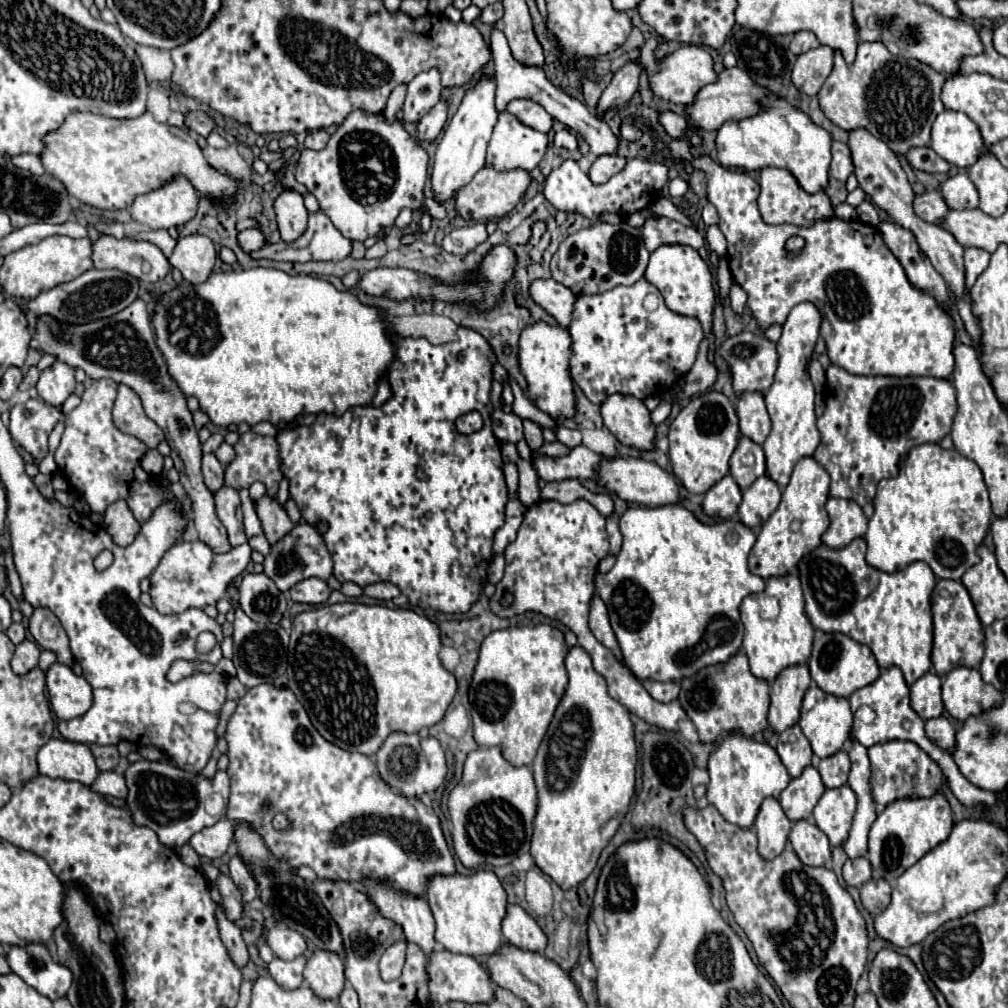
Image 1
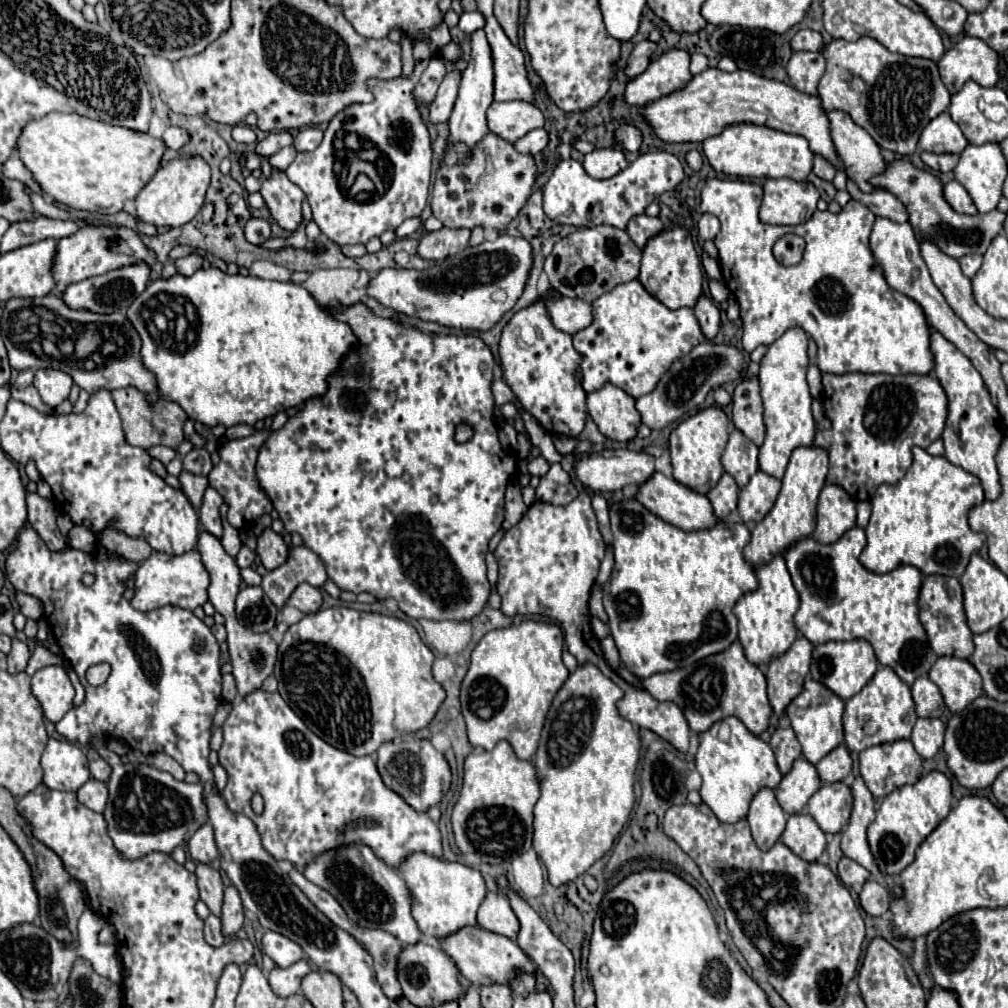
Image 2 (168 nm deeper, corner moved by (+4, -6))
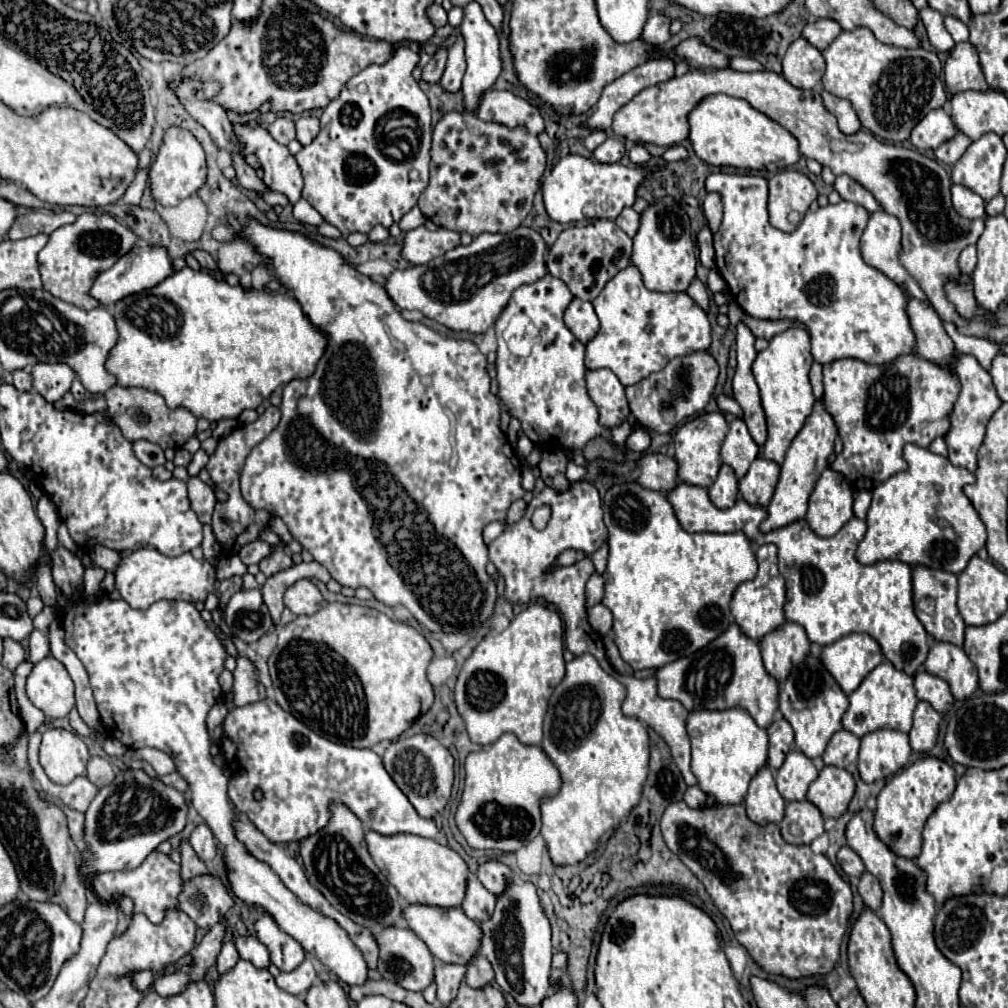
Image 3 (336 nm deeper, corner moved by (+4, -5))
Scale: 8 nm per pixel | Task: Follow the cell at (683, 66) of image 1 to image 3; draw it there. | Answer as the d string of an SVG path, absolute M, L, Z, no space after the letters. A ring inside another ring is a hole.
M652 58L652 60L636 66L634 70L630 70L628 74L620 76L618 80L610 82L604 88L598 104L594 106L594 114L588 118L586 126L598 128L598 130L610 130L612 116L622 106L626 106L644 88L670 80L674 76L674 72L676 72L676 64L670 58Z

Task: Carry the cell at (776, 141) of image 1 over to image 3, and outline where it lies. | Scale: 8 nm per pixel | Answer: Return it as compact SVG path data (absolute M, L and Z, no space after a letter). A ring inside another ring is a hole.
M726 94L704 98L696 110L692 110L688 122L688 138L694 146L694 152L712 166L732 166L752 172L778 172L794 166L802 156L798 140L786 128L754 110L748 102L730 98Z

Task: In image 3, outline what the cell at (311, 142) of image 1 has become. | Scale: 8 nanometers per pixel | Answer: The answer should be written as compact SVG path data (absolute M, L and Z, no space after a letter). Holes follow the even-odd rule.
M302 116L296 120L296 140L308 146L320 132L320 120L316 116Z

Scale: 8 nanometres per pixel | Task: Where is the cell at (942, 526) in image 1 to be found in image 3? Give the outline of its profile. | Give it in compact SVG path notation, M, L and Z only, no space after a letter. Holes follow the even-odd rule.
M908 444L904 448L904 460L908 462L908 470L898 472L884 480L872 492L872 504L866 516L866 534L856 550L856 560L860 564L874 564L884 560L900 560L910 566L926 566L934 570L946 570L952 574L960 574L968 560L986 544L986 528L980 522L974 506L964 494L966 484L974 484L976 478L966 468L954 466L948 458L930 452L928 448Z

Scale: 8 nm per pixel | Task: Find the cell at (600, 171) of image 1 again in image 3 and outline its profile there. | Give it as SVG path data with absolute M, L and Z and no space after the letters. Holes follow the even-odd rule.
M608 138L604 144L600 144L592 156L596 162L600 164L614 164L614 162L620 162L622 156L624 156L624 142L618 140L618 138Z

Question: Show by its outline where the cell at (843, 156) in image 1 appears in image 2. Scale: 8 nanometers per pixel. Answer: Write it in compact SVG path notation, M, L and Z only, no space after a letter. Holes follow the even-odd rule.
M814 157L814 169L812 169L820 179L826 179L826 181L832 181L834 179L834 173L836 173L836 169L828 163L828 161L824 161L822 157Z

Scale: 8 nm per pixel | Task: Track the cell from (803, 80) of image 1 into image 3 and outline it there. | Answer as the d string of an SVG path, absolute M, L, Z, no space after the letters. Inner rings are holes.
M804 38L792 42L792 46L786 50L782 66L784 78L800 90L816 88L824 76L822 52L816 50L812 44L808 44Z

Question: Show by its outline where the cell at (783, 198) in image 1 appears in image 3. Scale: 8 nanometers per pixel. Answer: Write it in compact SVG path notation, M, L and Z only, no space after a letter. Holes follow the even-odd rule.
M780 170L768 180L770 198L768 198L768 214L770 224L784 232L794 232L796 226L788 222L788 214L792 210L806 214L810 204L818 198L818 192L812 180L796 170Z

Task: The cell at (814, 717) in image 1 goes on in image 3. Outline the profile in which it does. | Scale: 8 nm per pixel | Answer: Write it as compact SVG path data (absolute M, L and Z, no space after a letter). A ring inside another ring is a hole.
M810 654L806 660L806 664L792 670L782 686L780 712L794 728L796 746L800 748L800 752L804 752L808 758L818 758L824 754L830 738L842 730L840 720L848 708L848 698L836 684L836 680L828 674L828 670L824 670L818 656Z

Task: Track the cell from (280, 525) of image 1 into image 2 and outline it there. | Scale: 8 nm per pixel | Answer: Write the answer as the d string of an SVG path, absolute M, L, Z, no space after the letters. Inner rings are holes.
M266 529L266 531L258 537L256 553L258 553L262 565L264 565L268 571L280 567L280 565L286 563L286 559L288 559L288 547L286 547L284 539L282 539L278 533L274 533L272 529Z

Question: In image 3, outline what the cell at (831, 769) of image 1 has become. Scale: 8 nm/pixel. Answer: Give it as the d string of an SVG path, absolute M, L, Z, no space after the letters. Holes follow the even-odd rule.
M840 730L832 736L832 740L826 746L826 752L822 756L826 766L838 766L838 768L848 768L852 762L856 762L858 756L858 746L860 738L856 738L848 730Z

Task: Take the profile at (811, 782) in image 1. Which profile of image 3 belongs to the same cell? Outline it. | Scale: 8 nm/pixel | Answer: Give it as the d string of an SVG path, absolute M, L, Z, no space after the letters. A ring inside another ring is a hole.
M792 750L776 774L776 786L786 802L806 800L808 786L816 778L818 778L818 770L814 768L812 760L806 758L800 750Z

